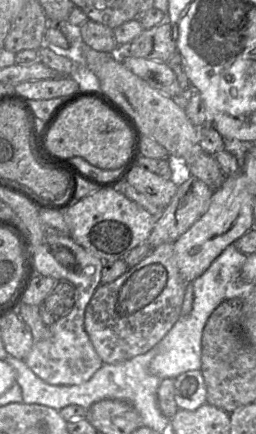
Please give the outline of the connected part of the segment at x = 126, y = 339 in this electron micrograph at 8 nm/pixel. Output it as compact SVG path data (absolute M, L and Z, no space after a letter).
M164 243L115 281L100 284L86 307L84 328L102 362L118 364L150 351L181 316L188 283L178 269L174 243Z

